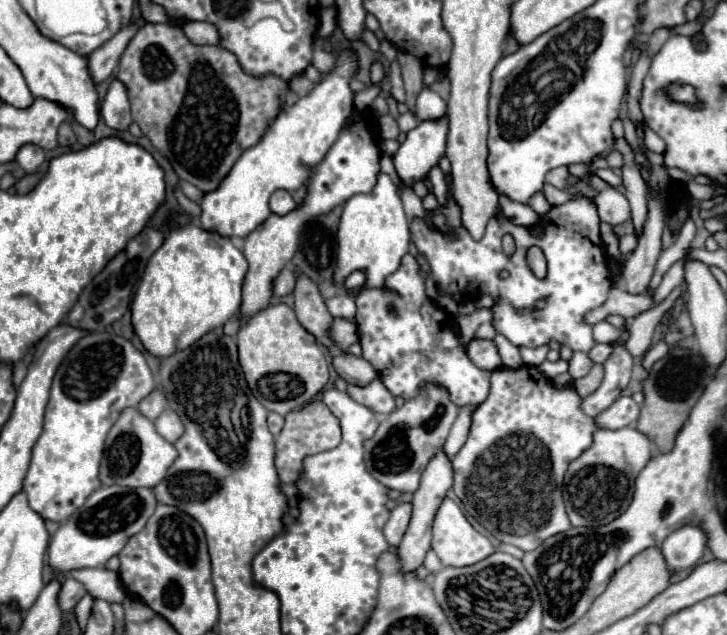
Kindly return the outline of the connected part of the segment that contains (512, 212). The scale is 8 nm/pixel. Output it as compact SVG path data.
M499 194L499 206L501 206L501 212L505 216L509 216L515 224L521 224L521 226L531 226L535 222L539 222L537 214L527 206L527 204L521 204L521 202L515 202L511 198L507 198L505 194Z

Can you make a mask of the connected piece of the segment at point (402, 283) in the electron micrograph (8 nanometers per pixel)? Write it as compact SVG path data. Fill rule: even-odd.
M407 254L397 272L387 276L385 288L363 290L357 294L359 338L363 358L379 370L381 380L393 394L415 396L421 382L441 384L453 396L457 406L481 404L489 394L489 374L479 370L457 344L455 324L447 312L439 310L425 296L425 282L419 276L417 260Z

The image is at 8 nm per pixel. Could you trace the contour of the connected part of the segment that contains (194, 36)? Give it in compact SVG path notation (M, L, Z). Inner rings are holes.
M187 22L183 26L183 32L193 44L219 44L219 30L211 22Z

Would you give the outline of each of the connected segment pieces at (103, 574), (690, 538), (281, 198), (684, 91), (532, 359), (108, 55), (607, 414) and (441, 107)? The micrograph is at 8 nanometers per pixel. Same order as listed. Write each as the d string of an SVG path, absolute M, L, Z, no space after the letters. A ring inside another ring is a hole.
M85 568L81 572L69 572L69 574L75 580L79 580L93 598L103 598L107 602L123 602L127 594L119 574L107 568Z
M683 526L677 532L669 534L661 544L661 554L667 562L667 568L681 572L693 568L705 550L705 530L697 526Z
M275 190L271 196L271 202L269 202L269 208L271 208L271 212L281 216L285 212L291 212L295 208L295 202L287 190Z
M673 86L673 88L669 88L669 96L673 96L673 100L685 100L687 104L693 104L693 100L697 100L693 96L693 88L689 88L689 86L681 86L681 88Z
M543 345L537 348L521 348L521 358L523 364L527 366L538 366L541 362L547 359L549 352L548 345Z
M139 18L137 22L129 22L125 28L121 28L111 40L107 40L103 46L99 46L97 50L93 50L87 56L87 66L91 72L91 78L95 84L101 84L103 80L107 80L109 76L115 74L117 66L119 66L119 58L125 52L127 44L131 42L131 38L135 36L135 32L145 24L143 18Z
M621 396L595 418L595 428L617 430L617 428L633 426L639 416L639 410L641 410L639 404L631 396Z
M429 88L421 90L421 94L417 96L415 116L423 122L423 120L441 120L445 114L447 114L447 104L441 100L441 96Z

